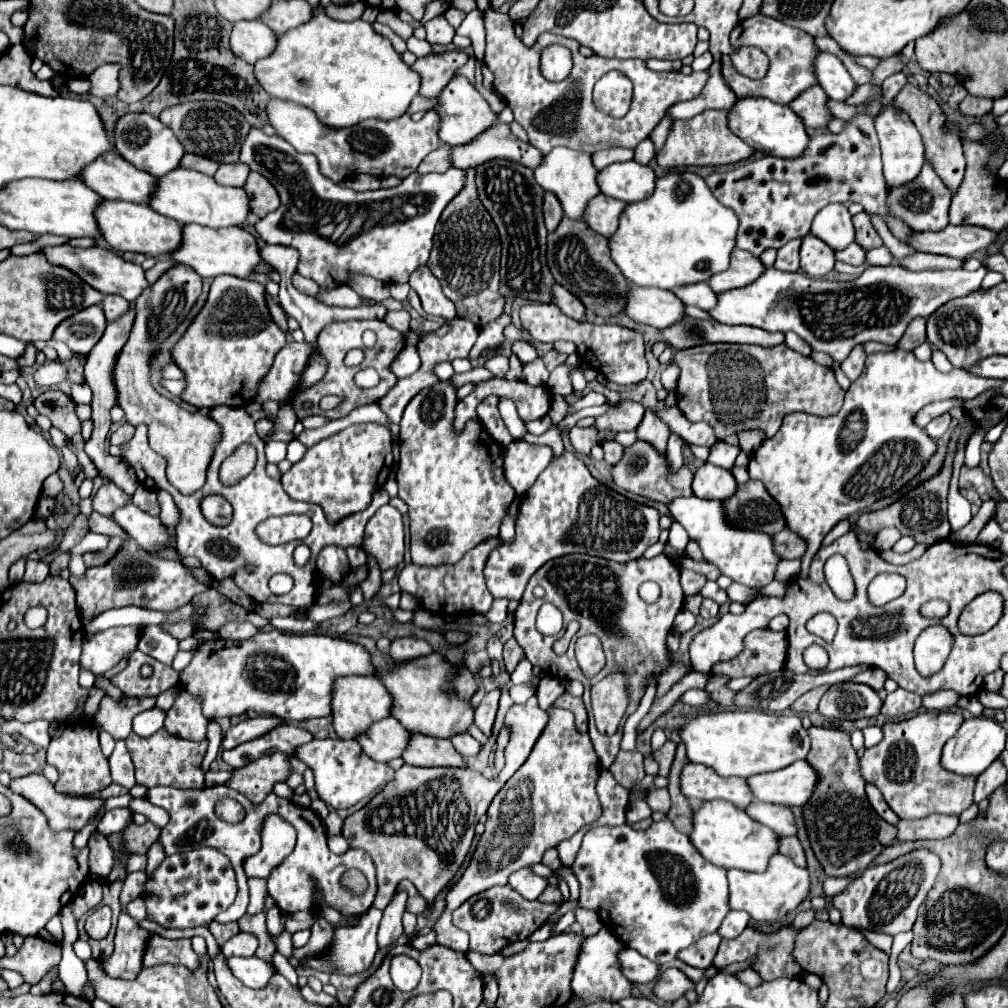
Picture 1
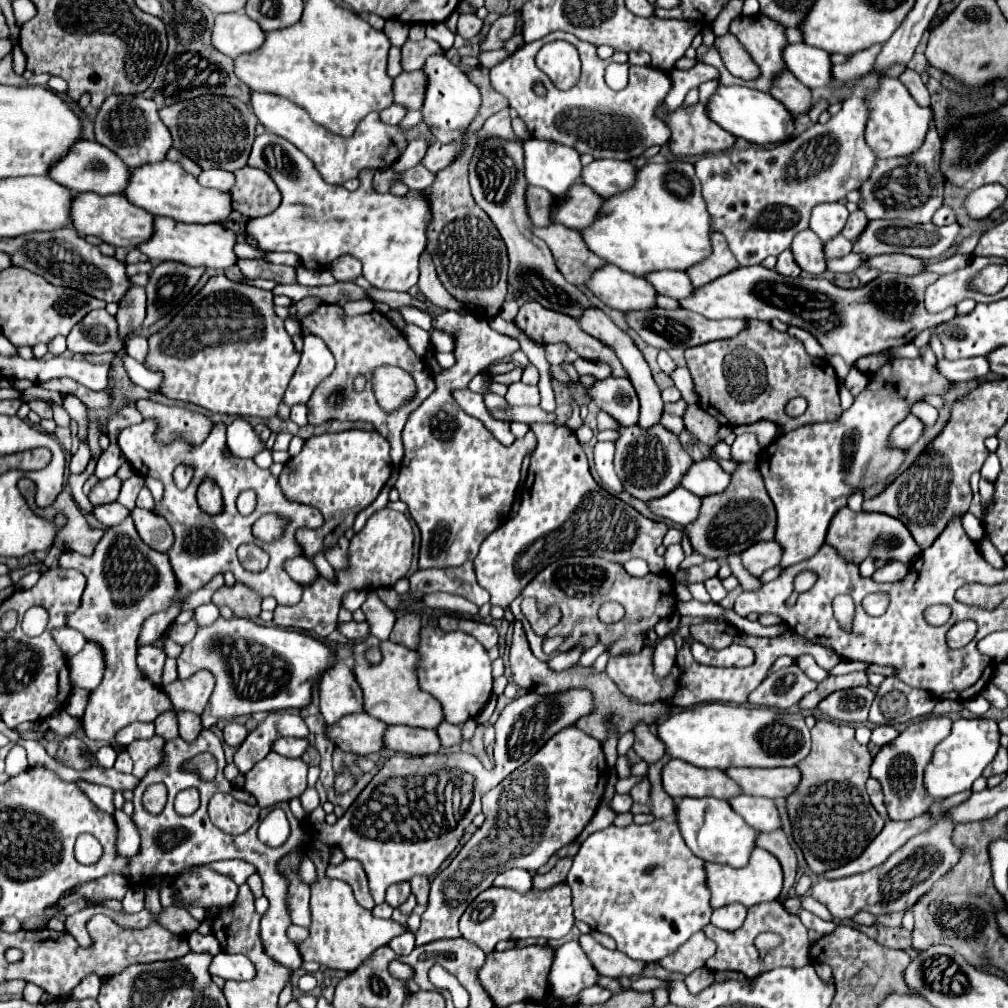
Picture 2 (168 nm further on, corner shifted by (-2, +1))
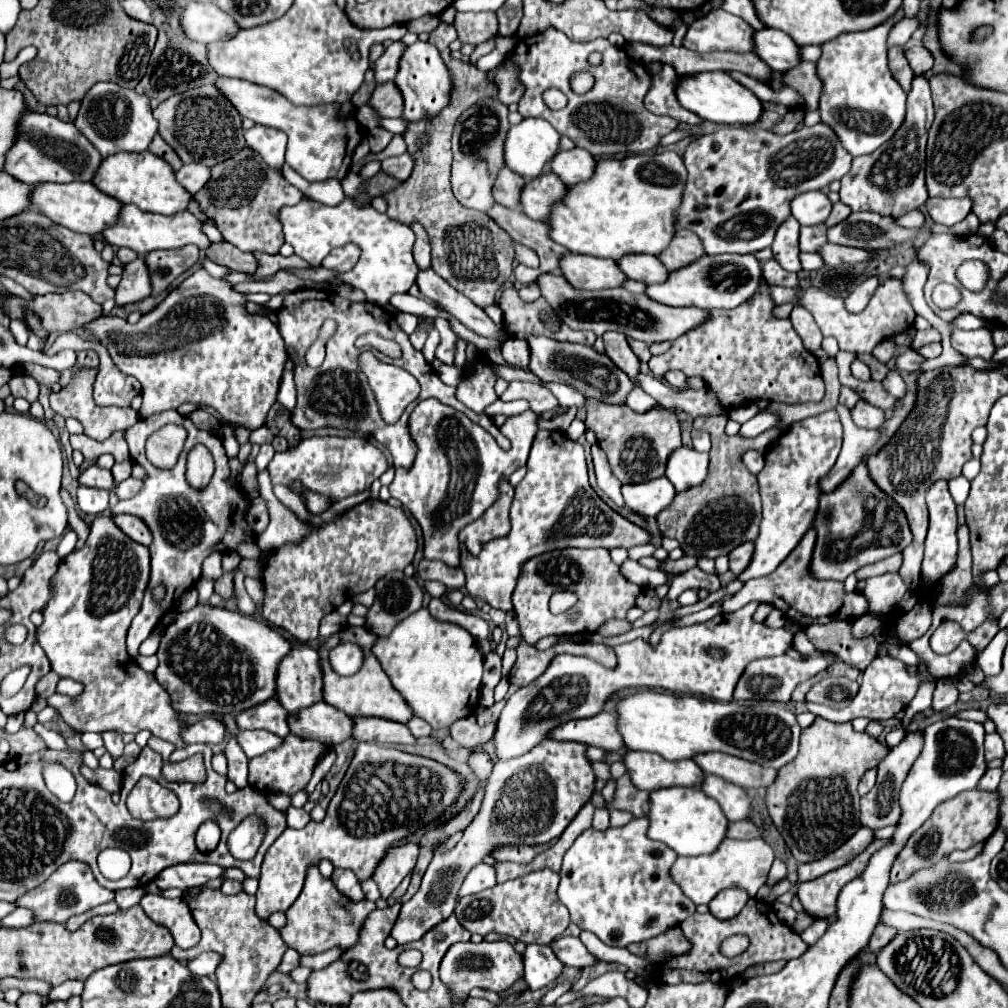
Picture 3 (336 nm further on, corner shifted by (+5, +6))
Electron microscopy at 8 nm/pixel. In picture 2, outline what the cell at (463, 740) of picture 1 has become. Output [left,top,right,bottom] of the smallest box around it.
[436,723,462,747]

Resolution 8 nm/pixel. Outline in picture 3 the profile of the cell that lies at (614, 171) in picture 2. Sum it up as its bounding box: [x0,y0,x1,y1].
[549,148,595,186]

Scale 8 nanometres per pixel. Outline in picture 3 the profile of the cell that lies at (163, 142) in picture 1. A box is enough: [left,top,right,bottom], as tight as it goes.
[75,82,157,158]

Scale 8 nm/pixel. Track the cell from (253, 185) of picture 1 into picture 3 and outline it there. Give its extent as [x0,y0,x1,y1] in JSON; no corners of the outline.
[193,146,303,254]

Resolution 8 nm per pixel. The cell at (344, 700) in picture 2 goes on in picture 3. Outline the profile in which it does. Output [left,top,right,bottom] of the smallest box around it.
[275,642,321,712]

